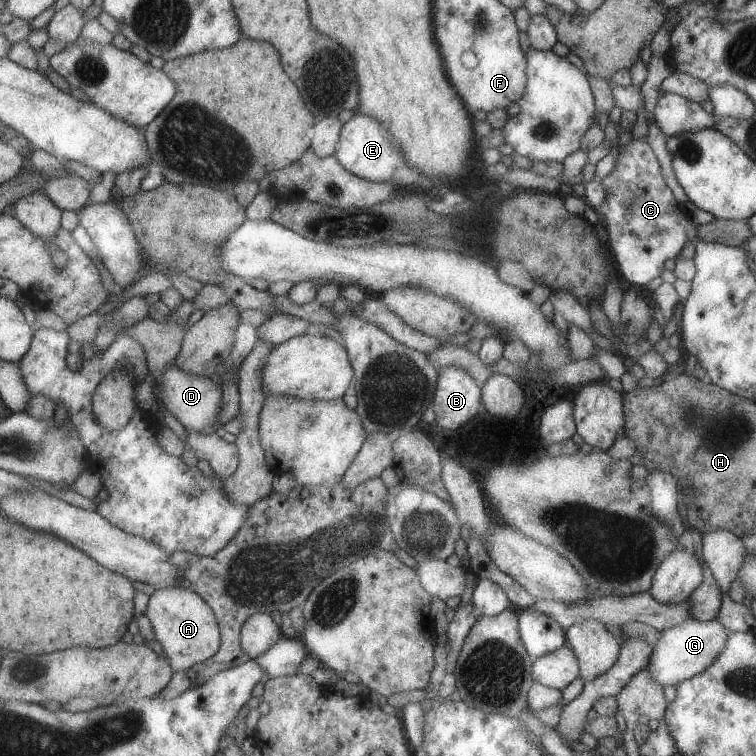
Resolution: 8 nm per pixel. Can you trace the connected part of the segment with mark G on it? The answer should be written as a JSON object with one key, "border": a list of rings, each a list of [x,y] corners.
{"border":[[[688,619],[666,630],[657,632],[653,641],[653,649],[650,654],[650,662],[647,666],[650,676],[664,686],[674,686],[683,680],[702,674],[724,650],[726,640],[730,636],[730,630],[724,628],[717,619],[711,621],[699,621]]]}

